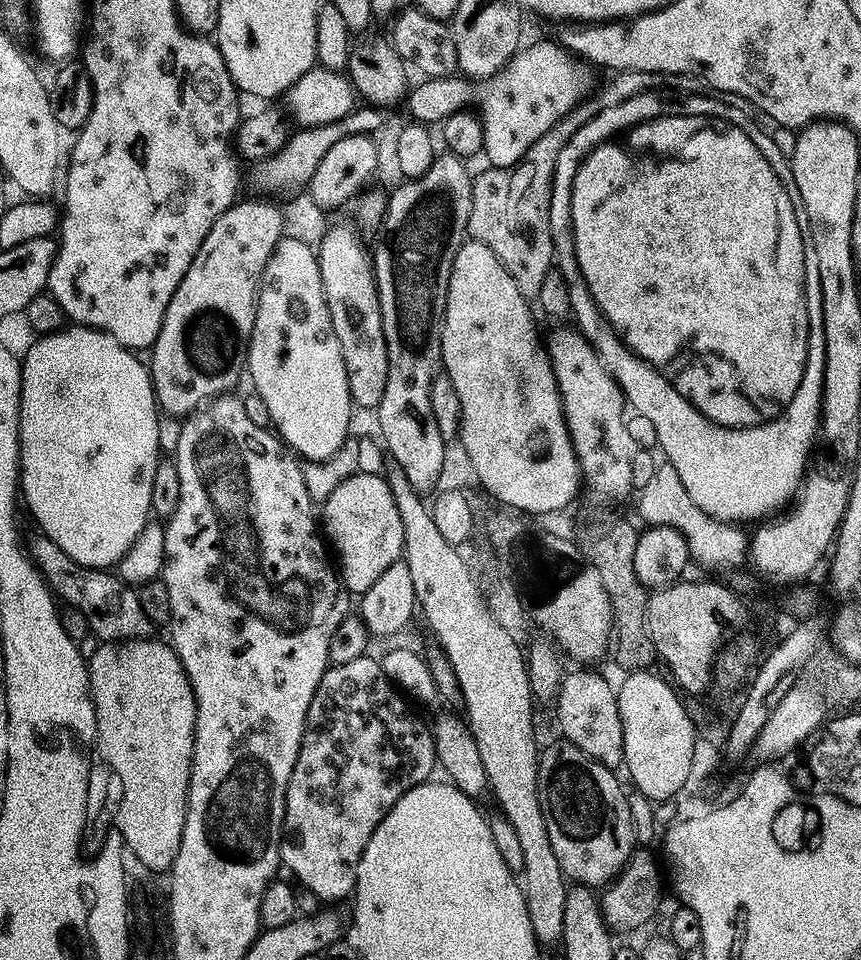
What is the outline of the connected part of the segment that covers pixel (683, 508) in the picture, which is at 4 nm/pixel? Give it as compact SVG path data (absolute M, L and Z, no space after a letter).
M667 462L661 463L661 468L649 478L648 485L641 490L638 511L645 525L670 526L678 530L678 534L686 538L689 557L712 572L727 573L729 570L739 569L743 565L740 563L743 560L745 563L749 559L749 533L747 531L744 533L740 529L743 527L737 523L719 520L706 514L706 510L702 510L702 506L695 504L694 498L686 494L686 486L682 486L682 478L678 478L678 470L674 470L674 466L670 466Z

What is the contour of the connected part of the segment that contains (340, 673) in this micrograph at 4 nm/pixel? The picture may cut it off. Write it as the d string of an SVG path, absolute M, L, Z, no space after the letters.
M365 654L354 658L352 662L345 662L342 665L333 664L318 682L318 686L314 690L314 698L310 702L310 710L306 714L304 737L300 743L298 758L294 762L294 770L290 774L288 783L288 797L284 807L284 834L280 837L280 862L285 869L288 867L300 879L299 887L309 888L314 894L318 894L321 902L340 900L343 896L351 897L353 895L358 862L366 850L366 842L370 842L374 830L382 822L382 818L386 818L386 814L392 809L394 802L398 802L398 798L402 798L402 794L406 790L425 783L431 777L428 775L431 774L432 767L435 769L438 764L433 729L428 724L424 725L408 709L409 701L402 695L401 689L397 688L384 673L383 663L379 659L371 660L370 656Z

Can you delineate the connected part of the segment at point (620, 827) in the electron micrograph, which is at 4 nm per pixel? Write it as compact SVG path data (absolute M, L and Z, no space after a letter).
M558 738L548 749L541 751L536 765L536 790L540 793L542 818L546 818L546 834L554 846L554 858L569 881L593 890L603 889L627 866L637 843L632 828L629 793L620 785L617 773L588 757L578 746L565 738Z

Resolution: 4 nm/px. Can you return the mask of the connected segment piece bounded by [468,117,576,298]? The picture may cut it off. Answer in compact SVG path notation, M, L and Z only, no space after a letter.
M566 117L562 119L546 134L542 134L534 142L512 168L485 167L485 172L476 172L472 182L472 201L470 202L470 218L468 219L468 236L482 242L494 250L494 258L506 266L506 274L514 278L514 286L524 296L536 298L542 289L542 282L554 268L554 253L552 251L552 235L550 234L550 202L547 194L552 188L554 162L558 162L558 154L562 154L562 146L570 142L575 128L568 124Z

